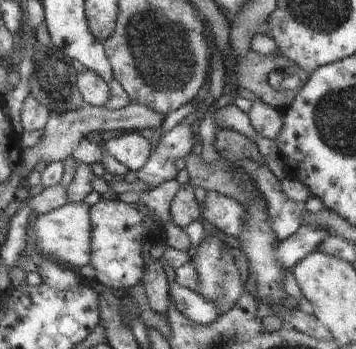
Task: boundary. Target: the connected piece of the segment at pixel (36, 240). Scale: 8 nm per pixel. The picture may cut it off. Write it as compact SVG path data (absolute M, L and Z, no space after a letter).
M84 201L66 203L60 208L38 216L38 220L31 230L30 223L27 229L30 234L30 247L36 246L42 257L60 261L74 270L79 270L86 264L91 264L91 220L90 207Z

